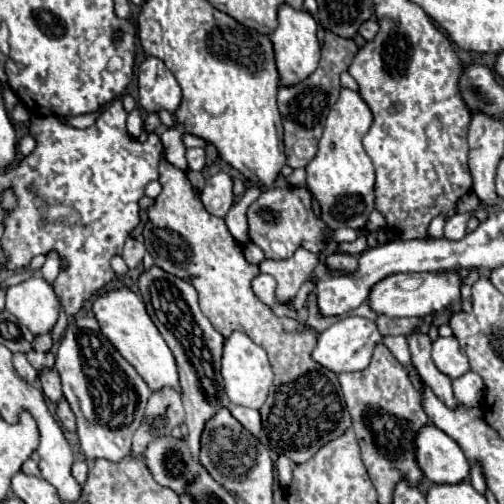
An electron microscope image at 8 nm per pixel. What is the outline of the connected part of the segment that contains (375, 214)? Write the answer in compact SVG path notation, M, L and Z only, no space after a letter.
M372 211L370 213L370 219L368 219L368 225L366 225L366 229L368 231L376 231L376 229L384 229L386 227L386 219L384 219L384 215L380 213L380 211Z

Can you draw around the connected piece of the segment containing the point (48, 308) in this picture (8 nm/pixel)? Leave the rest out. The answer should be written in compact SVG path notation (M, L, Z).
M30 277L14 287L8 287L6 309L34 335L50 333L60 315L56 293L42 277Z

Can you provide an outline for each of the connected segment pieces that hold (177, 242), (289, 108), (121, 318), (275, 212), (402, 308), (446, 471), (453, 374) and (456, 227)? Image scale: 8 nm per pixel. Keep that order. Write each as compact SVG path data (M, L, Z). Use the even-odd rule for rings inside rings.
M162 157L158 181L162 193L148 209L150 227L142 233L148 253L160 269L192 283L202 313L224 339L234 331L242 331L256 345L264 347L276 377L272 387L274 397L268 397L260 409L266 445L270 445L276 455L286 455L294 465L306 463L320 447L352 427L338 375L312 359L318 333L306 323L274 315L272 309L254 295L250 283L254 275L260 273L258 267L244 259L242 245L232 239L226 221L204 209L184 171Z
M326 33L318 69L308 79L300 81L298 85L282 87L278 91L278 109L280 109L282 125L284 125L284 151L286 151L288 167L292 169L306 167L314 159L318 151L318 141L322 137L326 115L330 113L330 107L336 103L340 93L340 73L348 71L356 53L358 53L358 43L354 45L352 39L342 39L334 33Z
M118 289L110 291L106 295L100 295L92 311L102 327L102 333L110 339L110 343L120 351L120 355L138 371L138 375L148 383L152 391L160 391L164 387L170 387L180 393L180 381L178 381L178 367L172 351L168 349L166 341L162 339L160 331L152 323L152 319L146 313L146 307L142 299L132 293L130 289Z
M278 183L276 187L264 189L260 199L248 207L248 225L250 225L250 241L262 247L266 259L286 259L294 255L298 247L304 247L312 253L320 253L326 243L322 241L328 227L312 213L310 193L302 187L290 187L286 183Z
M456 269L442 273L396 273L376 283L370 291L368 301L376 313L384 313L388 317L424 317L444 311L454 301L460 301L462 283L464 277Z
M434 425L420 429L416 437L416 459L432 483L454 485L470 479L470 461L458 443Z
M438 337L432 345L432 359L436 367L450 379L458 379L466 371L470 371L466 353L454 337Z
M456 213L452 217L452 221L446 221L446 225L444 225L444 237L446 239L454 239L454 241L462 239L466 235L466 221L468 221L468 217L470 217L470 213L468 215L466 213L464 215Z

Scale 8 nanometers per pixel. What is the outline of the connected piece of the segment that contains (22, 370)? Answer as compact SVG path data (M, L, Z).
M14 353L14 367L22 375L22 379L26 379L28 383L34 383L38 379L38 371L26 361L24 353Z

